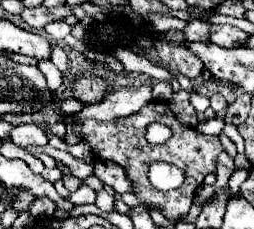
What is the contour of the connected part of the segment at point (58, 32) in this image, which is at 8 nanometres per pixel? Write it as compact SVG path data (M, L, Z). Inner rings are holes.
M63 21L53 22L45 26L45 31L57 40L64 39L71 33L72 27Z

